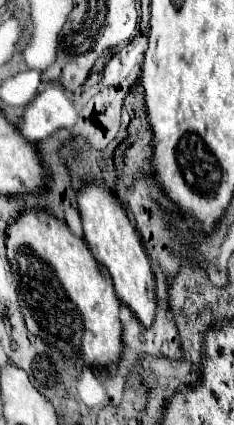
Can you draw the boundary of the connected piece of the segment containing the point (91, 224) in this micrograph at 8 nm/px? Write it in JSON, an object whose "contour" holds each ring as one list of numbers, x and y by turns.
{"contour":[[88,185,86,189,82,189,78,193,78,209,84,223,84,241,88,243,96,263,108,269,120,303,124,303,148,329,156,313,156,283,140,235,130,223,126,209,120,205,114,193,110,193,102,185]]}

